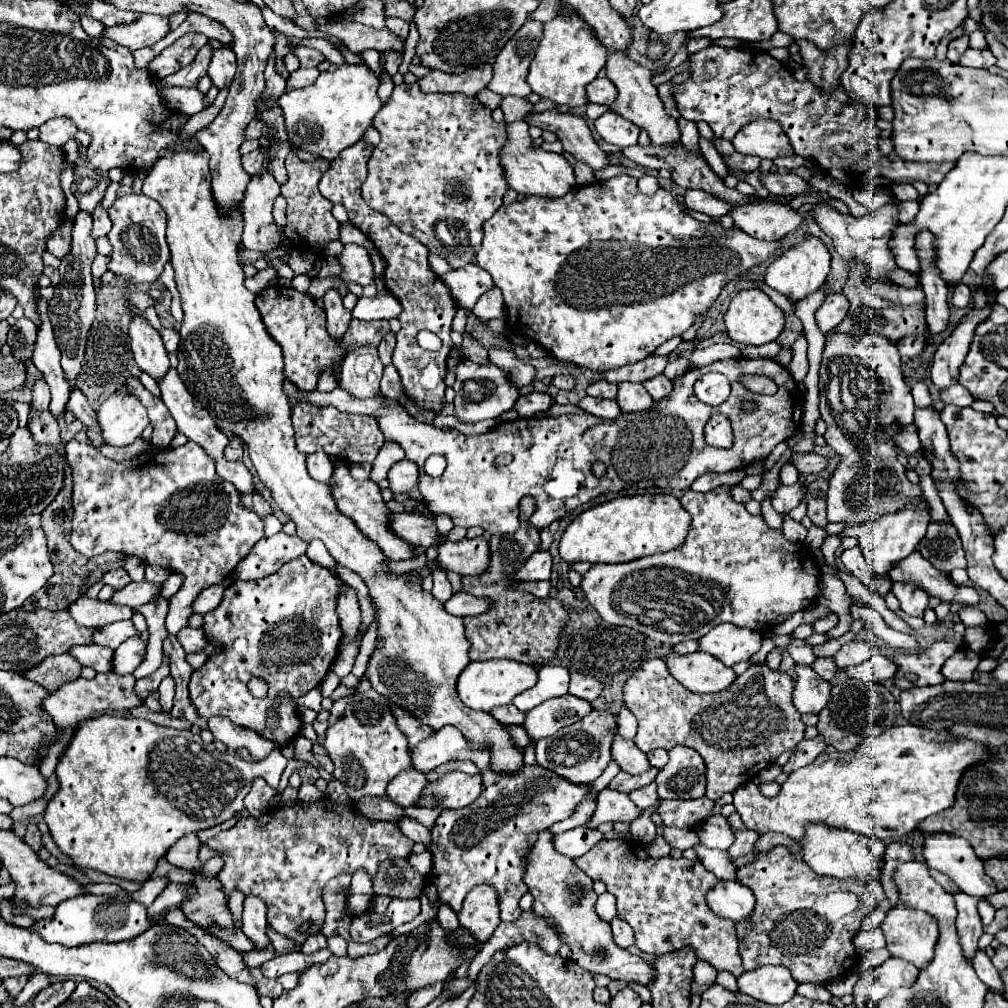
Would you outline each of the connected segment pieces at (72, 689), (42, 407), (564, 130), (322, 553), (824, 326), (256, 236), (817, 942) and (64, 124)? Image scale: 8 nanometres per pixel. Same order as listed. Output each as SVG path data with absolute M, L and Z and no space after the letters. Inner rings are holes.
M108 672L108 674L96 674L96 678L92 678L92 680L86 680L86 678L80 676L80 678L76 678L76 680L68 682L68 684L62 684L56 692L52 692L52 694L48 694L44 698L44 710L54 718L54 724L58 728L64 728L64 734L60 736L60 740L50 748L48 756L38 766L40 768L40 774L44 778L50 778L54 774L58 756L66 748L68 740L72 738L74 728L80 722L84 722L84 720L88 720L88 718L92 718L92 716L100 714L102 710L108 710L108 708L112 708L112 710L126 710L126 708L132 708L132 706L142 704L142 700L134 692L134 682L136 680L134 680L132 674L130 676L114 676L112 672Z
M38 380L34 384L34 400L32 400L32 410L34 412L46 412L48 410L48 404L50 404L50 390L48 390L48 384L44 380Z
M546 110L542 114L528 114L526 122L530 126L554 132L564 144L564 150L570 152L576 160L586 162L594 172L610 166L608 154L596 144L584 118L574 114L562 114L558 110Z
M312 540L312 542L308 544L306 556L308 556L308 558L310 558L312 562L320 564L322 568L330 568L332 576L336 576L336 578L338 578L338 570L336 570L336 562L334 562L334 558L330 556L330 552L326 550L326 546L324 546L324 544L320 542L320 540Z
M830 294L826 296L824 304L816 312L816 322L822 334L828 334L834 326L838 326L848 312L848 300L844 294Z
M258 172L252 176L242 202L242 246L246 250L268 252L278 248L278 228L272 218L274 198L280 194L280 184L270 172Z
M776 846L762 854L754 864L738 868L738 880L756 896L756 908L740 938L740 956L746 970L764 964L782 964L790 968L798 984L828 984L838 976L854 972L860 962L854 948L854 936L860 932L864 918L876 908L876 900L864 882L820 876L812 872L808 864L794 858L786 846ZM836 892L854 894L858 904L852 912L830 920L828 894Z
M54 118L40 126L40 140L52 146L64 146L76 136L76 124L68 118Z

